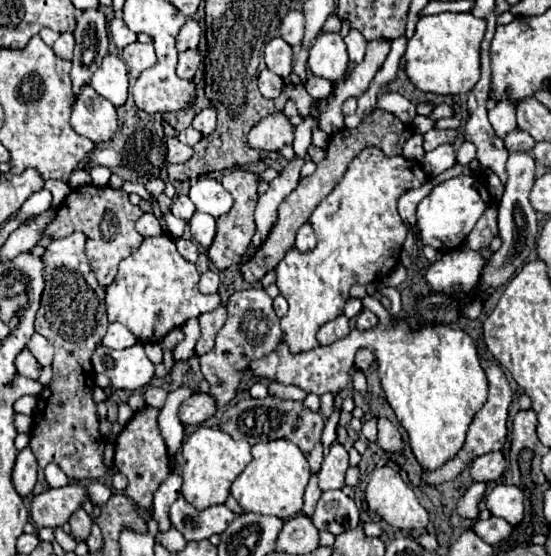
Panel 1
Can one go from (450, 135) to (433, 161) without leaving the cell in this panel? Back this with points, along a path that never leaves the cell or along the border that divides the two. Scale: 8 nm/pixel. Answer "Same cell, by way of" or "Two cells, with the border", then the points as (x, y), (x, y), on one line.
Two cells, with the border (426, 152), (431, 152), (432, 150), (438, 148), (438, 146), (442, 146), (442, 144), (453, 145)

